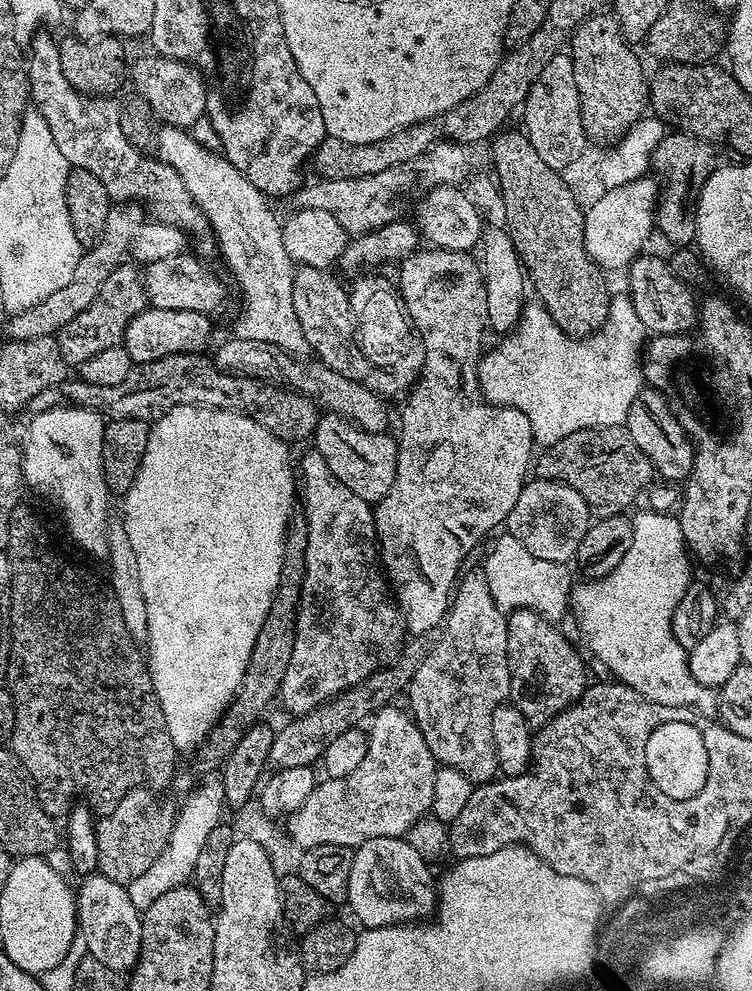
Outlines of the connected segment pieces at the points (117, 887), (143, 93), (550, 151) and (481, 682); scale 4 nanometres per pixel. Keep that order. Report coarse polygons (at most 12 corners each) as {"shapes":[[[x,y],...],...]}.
{"shapes":[[[99,872],[76,890],[88,953],[121,974],[141,952],[141,911]],[[151,54],[131,65],[157,121],[191,129],[205,115],[199,68]],[[571,55],[546,62],[522,131],[559,170],[589,147]],[[483,571],[455,585],[406,697],[437,765],[500,772],[508,618]]]}

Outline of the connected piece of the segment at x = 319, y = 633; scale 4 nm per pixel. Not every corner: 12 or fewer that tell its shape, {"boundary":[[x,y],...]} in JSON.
{"boundary":[[298,460],[308,521],[293,717],[406,643],[373,505]]}

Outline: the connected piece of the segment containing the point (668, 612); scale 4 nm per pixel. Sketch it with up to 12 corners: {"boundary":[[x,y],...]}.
{"boundary":[[631,517],[612,573],[571,615],[619,683],[662,706],[715,709],[672,616],[689,591],[680,521]]}

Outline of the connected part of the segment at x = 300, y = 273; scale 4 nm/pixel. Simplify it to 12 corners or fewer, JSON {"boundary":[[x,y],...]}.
{"boundary":[[323,268],[292,273],[294,314],[315,359],[385,398],[398,374],[353,344],[350,292]]}

